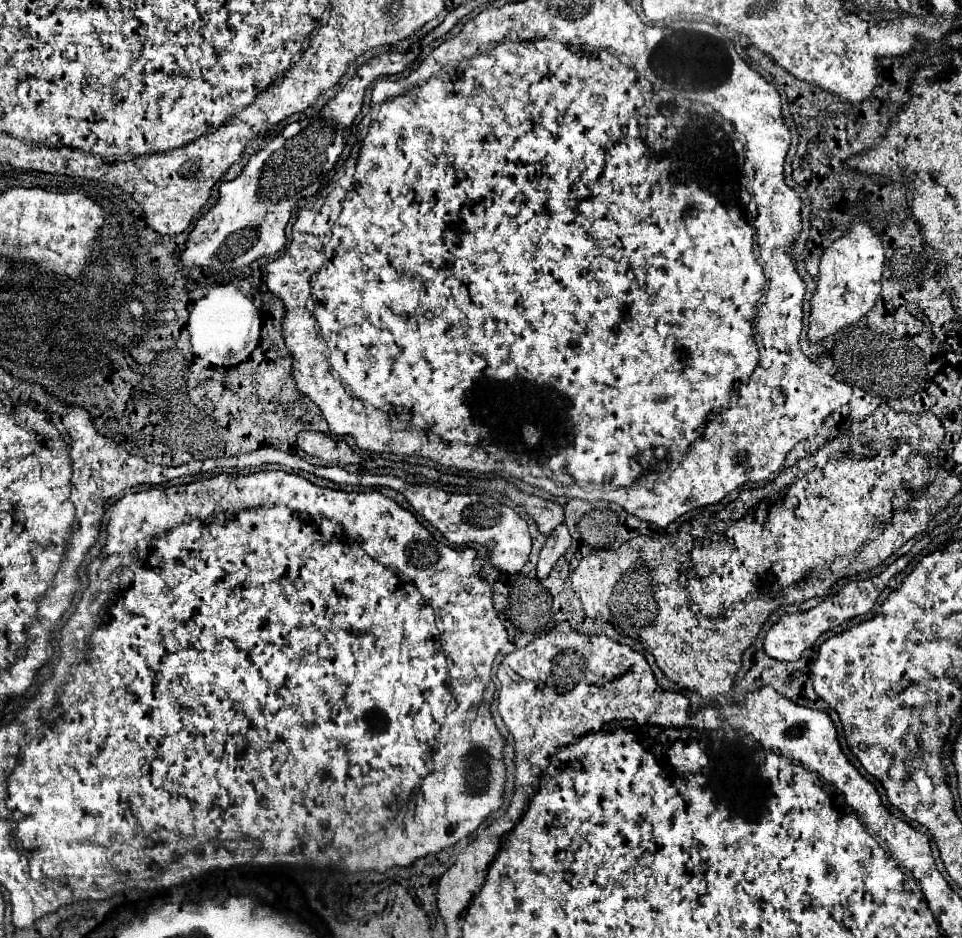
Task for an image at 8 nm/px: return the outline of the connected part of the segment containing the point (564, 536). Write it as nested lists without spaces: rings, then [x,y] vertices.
[[[561,524],[559,528],[555,528],[553,536],[547,538],[545,546],[541,548],[539,554],[539,562],[537,562],[537,576],[539,578],[547,578],[549,572],[553,570],[555,562],[565,554],[565,550],[571,546],[571,536],[565,524]]]

